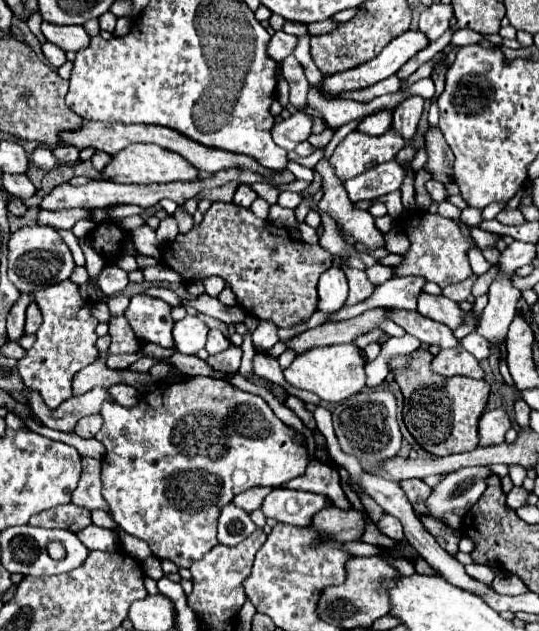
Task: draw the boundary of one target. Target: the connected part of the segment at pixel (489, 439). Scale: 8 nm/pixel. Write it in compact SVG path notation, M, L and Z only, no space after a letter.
M504 407L488 409L480 417L480 447L498 445L504 441L506 431L512 427L512 415Z

